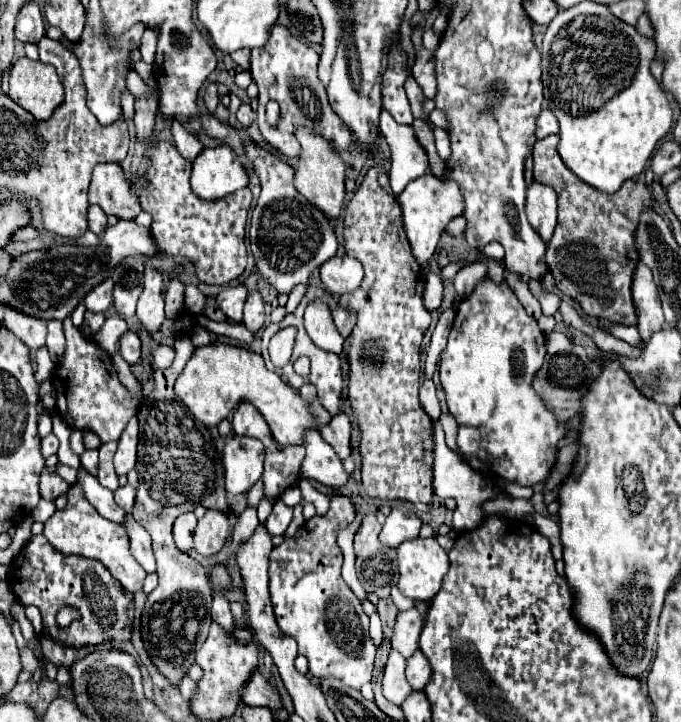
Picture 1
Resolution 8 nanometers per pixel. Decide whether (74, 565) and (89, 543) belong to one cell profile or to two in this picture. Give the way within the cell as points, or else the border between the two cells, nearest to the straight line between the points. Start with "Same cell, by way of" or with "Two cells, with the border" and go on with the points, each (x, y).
Two cells, with the border (43, 534), (45, 539), (48, 539), (48, 542), (58, 552), (66, 556), (85, 556), (100, 561), (110, 571), (110, 574), (118, 580), (124, 590)

